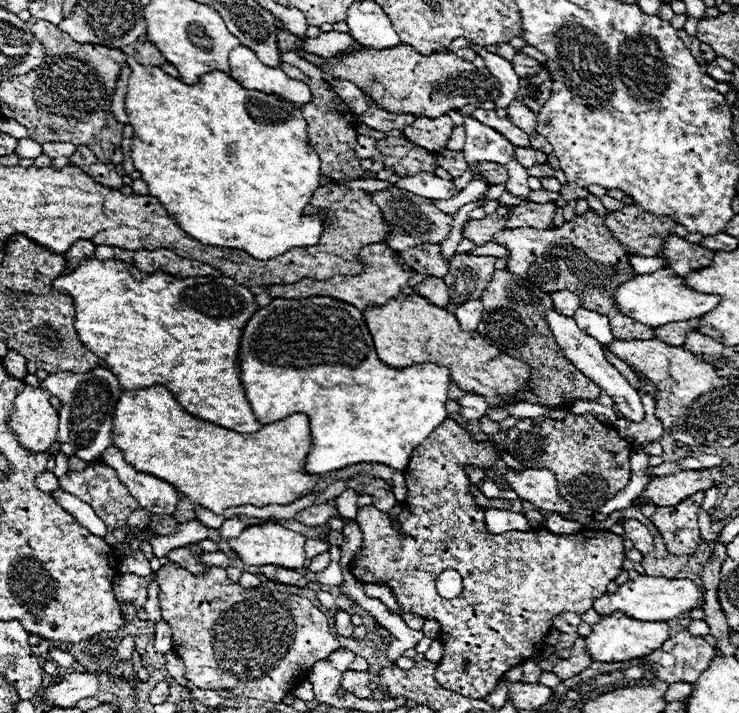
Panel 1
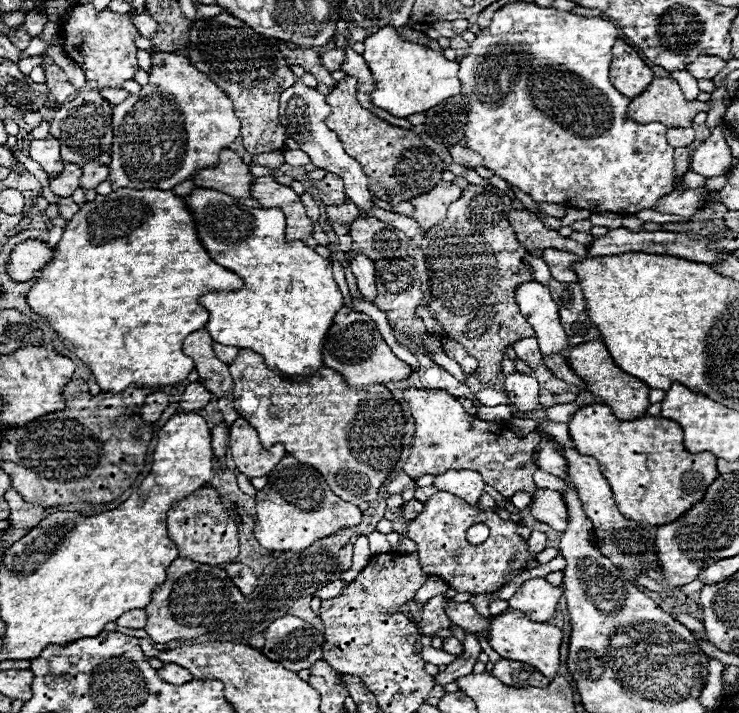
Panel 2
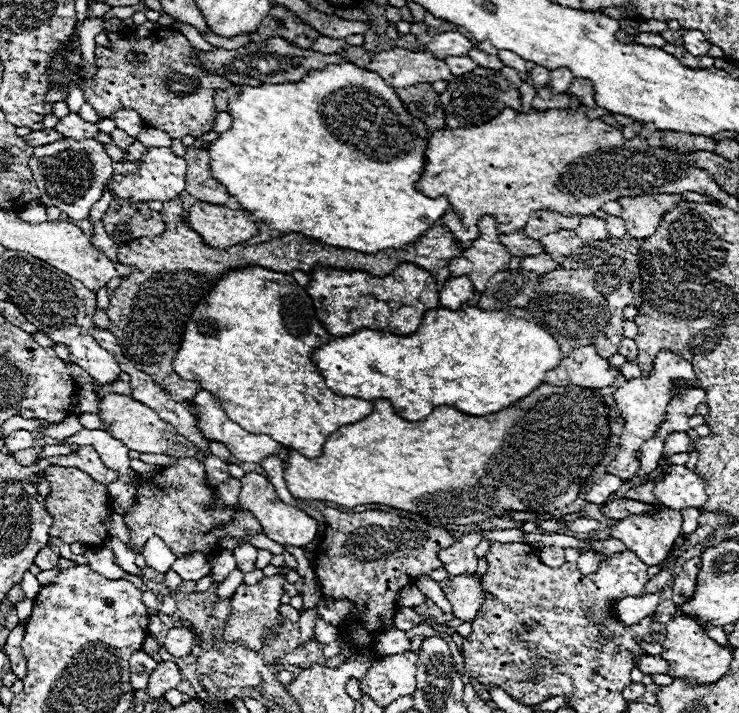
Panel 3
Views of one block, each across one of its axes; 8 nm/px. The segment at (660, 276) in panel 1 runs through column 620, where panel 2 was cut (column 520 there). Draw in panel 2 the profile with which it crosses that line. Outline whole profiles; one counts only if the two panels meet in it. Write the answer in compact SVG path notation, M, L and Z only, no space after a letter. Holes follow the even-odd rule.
M524 282L514 290L522 316L532 324L542 354L566 354L566 334L558 320L558 306L548 286L540 282Z

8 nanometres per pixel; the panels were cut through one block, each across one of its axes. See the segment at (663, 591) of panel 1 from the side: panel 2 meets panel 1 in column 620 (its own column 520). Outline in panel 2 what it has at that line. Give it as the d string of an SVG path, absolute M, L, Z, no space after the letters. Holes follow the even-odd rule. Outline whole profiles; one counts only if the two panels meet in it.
M532 578L518 586L508 604L512 610L524 612L528 618L536 622L548 622L556 612L560 596L562 588L554 588L544 578Z

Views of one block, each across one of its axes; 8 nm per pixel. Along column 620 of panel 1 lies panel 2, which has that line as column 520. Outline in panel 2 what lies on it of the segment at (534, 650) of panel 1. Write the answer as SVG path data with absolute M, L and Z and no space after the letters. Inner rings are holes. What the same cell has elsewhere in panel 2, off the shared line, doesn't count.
M436 492L428 502L424 502L424 510L414 520L408 522L406 538L418 544L420 564L426 574L446 580L456 592L484 594L484 592L498 592L504 584L508 584L514 576L522 572L528 560L534 560L534 556L526 552L528 544L516 532L518 526L520 524L514 520L500 518L498 508L480 510L478 506L470 506L468 502L452 494ZM478 522L488 524L490 538L480 546L472 546L466 542L466 532L472 524ZM454 554L458 554L458 558L454 558ZM514 554L516 560L512 562Z

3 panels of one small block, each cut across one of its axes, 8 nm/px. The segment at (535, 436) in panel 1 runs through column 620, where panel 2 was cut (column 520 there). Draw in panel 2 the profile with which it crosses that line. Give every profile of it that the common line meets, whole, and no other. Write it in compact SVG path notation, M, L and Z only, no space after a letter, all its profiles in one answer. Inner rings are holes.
M404 386L404 400L410 404L416 428L411 446L402 445L402 449L410 450L409 456L405 456L402 464L397 462L396 469L404 470L410 478L420 478L424 474L434 476L446 470L476 470L482 474L488 486L506 498L512 498L518 490L526 490L530 494L536 492L538 486L532 482L532 474L538 470L532 460L534 446L540 442L536 432L520 438L506 424L484 422L476 416L468 416L460 402L444 390L420 390L414 386Z

